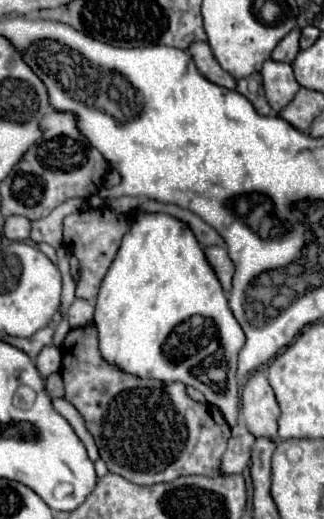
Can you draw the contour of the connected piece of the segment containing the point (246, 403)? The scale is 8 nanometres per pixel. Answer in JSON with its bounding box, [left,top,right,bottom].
[241,370,279,440]

